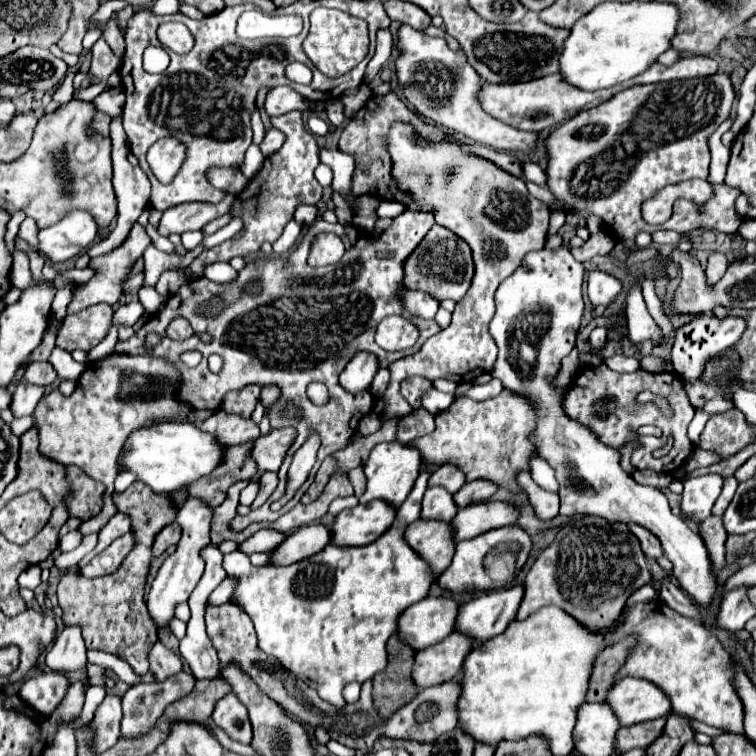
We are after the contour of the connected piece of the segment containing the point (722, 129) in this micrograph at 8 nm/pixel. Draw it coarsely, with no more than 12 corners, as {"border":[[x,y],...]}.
{"border":[[727,119],[709,136],[709,182],[723,182],[729,148],[721,142],[733,119]]}

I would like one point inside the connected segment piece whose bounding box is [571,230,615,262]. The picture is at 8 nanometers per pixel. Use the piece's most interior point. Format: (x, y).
(600, 244)

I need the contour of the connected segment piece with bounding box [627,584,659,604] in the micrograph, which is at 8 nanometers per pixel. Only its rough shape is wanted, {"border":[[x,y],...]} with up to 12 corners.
{"border":[[645,584],[633,596],[627,604],[635,604],[641,600],[655,600],[659,592],[653,584]]}

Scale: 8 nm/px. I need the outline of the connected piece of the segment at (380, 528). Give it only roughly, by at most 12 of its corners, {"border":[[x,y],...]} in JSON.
{"border":[[381,500],[335,516],[331,544],[367,546],[393,522]]}

